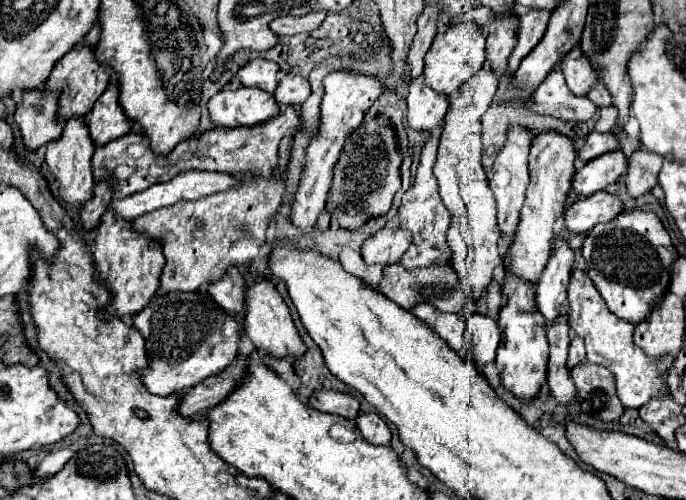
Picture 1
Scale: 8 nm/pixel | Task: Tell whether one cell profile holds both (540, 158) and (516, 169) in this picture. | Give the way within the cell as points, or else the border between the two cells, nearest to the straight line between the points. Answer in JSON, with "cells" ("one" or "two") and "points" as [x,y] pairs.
{"cells":"two","points":[[510,244],[513,242],[518,231],[521,209],[526,197],[527,187],[529,186],[528,158],[535,135]]}

